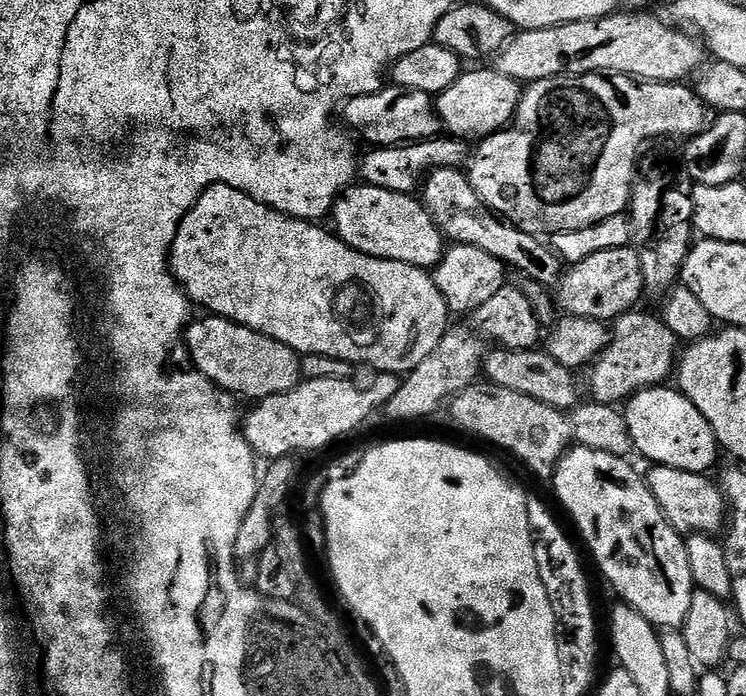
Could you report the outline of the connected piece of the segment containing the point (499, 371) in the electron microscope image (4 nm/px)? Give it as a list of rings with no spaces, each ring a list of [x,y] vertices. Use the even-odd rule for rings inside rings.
[[[494,348],[485,357],[484,374],[487,381],[500,385],[504,389],[526,394],[527,397],[537,398],[540,402],[554,406],[563,412],[573,411],[581,403],[582,388],[574,378],[575,373],[560,362],[556,362],[547,351],[535,348],[531,350],[507,350]]]

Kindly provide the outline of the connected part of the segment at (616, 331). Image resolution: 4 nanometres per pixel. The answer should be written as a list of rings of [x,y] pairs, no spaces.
[[[640,311],[623,312],[614,321],[608,344],[587,369],[586,392],[592,395],[589,396],[591,403],[623,405],[642,390],[661,387],[671,370],[673,373],[680,341],[659,315]]]

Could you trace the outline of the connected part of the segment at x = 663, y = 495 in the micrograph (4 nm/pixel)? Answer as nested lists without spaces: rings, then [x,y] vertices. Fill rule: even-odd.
[[[677,468],[651,469],[646,479],[650,490],[661,507],[662,514],[669,520],[670,526],[683,537],[720,534],[725,531],[730,516],[729,501],[724,499],[724,490],[711,475],[702,472],[687,472]]]

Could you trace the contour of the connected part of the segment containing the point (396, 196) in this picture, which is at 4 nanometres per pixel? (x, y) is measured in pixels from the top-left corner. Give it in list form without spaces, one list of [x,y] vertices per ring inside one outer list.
[[[360,182],[339,194],[330,220],[336,223],[334,232],[342,242],[374,258],[406,262],[410,266],[432,270],[446,251],[444,233],[423,203],[412,194],[391,192]]]

